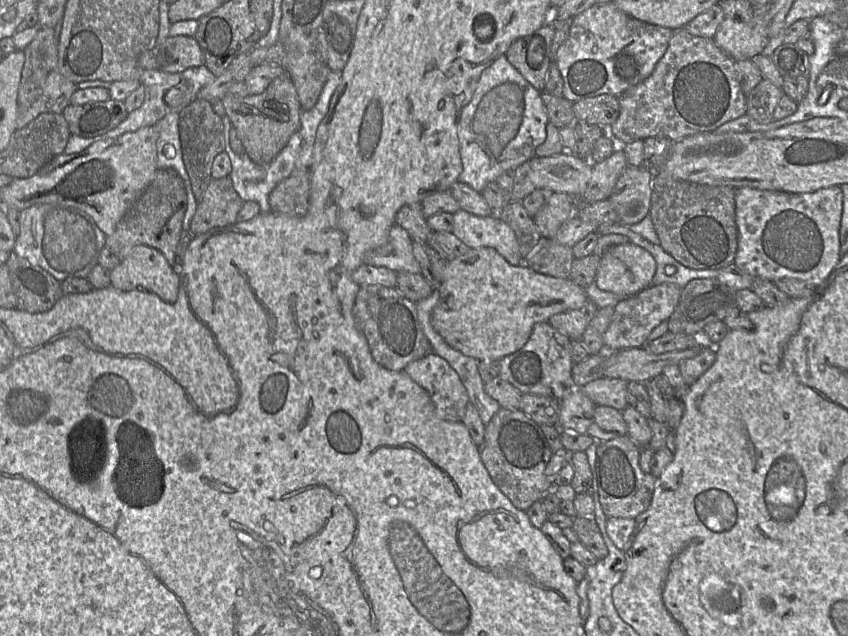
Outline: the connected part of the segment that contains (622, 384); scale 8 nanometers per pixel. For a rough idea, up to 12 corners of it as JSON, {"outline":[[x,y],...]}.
{"outline":[[602,377],[581,389],[597,406],[623,411],[628,383]]}

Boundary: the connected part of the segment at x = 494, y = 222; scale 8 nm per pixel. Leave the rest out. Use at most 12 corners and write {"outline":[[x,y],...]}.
{"outline":[[459,209],[452,233],[468,247],[492,247],[525,263],[515,232],[497,213]]}

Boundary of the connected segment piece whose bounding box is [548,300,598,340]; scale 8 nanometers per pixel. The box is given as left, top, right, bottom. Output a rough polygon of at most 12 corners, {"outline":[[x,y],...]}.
{"outline":[[591,300],[578,310],[551,316],[550,325],[580,340],[598,308]]}

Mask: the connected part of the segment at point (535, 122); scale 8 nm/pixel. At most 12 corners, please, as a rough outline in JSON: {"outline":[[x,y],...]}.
{"outline":[[505,54],[460,115],[459,182],[481,192],[535,156],[541,92]]}

